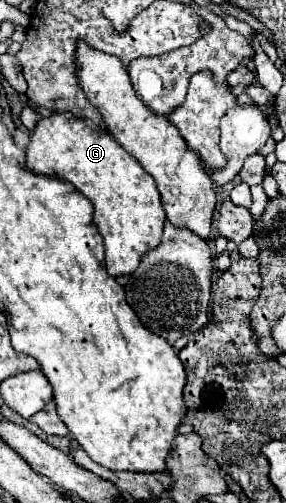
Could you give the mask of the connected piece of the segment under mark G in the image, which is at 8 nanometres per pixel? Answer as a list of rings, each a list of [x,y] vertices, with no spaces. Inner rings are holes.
[[[53,113],[51,117],[43,117],[37,121],[25,153],[27,153],[27,167],[33,173],[51,175],[51,177],[69,181],[93,203],[93,223],[105,241],[105,269],[111,277],[133,273],[133,269],[137,269],[139,265],[139,259],[149,249],[159,245],[163,223],[165,223],[165,211],[163,211],[155,181],[133,159],[133,155],[129,155],[111,135],[107,135],[107,131],[99,129],[97,125],[87,127],[87,121],[81,117],[75,117],[73,113]]]

